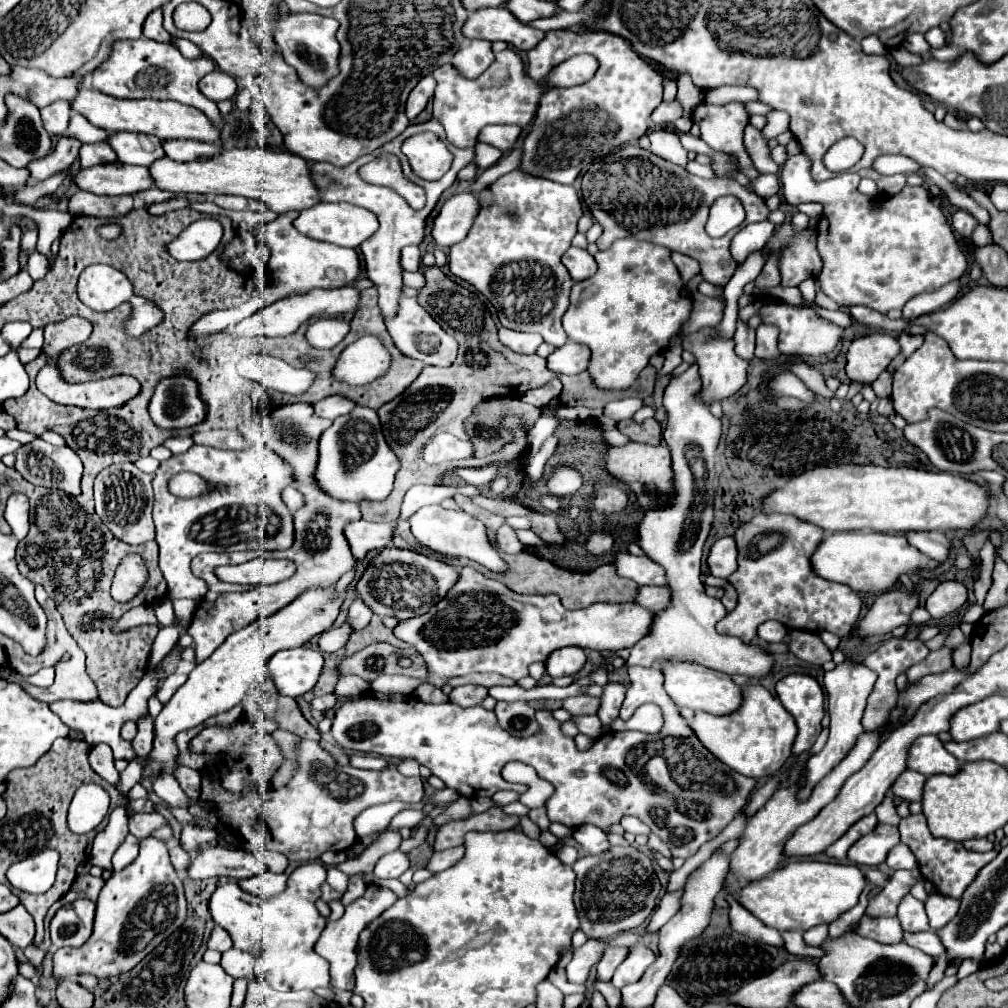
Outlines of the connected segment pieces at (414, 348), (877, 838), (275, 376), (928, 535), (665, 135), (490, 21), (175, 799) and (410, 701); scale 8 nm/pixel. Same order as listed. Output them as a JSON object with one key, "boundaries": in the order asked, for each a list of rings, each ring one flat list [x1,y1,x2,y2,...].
{"boundaries":[[[401,298,399,314,395,318,385,320,385,324,393,338,393,344,405,356,421,360,423,364,429,364,429,366,451,366,455,362,455,356,457,356,455,338,451,338,447,332,443,332,439,322,417,302,417,298]],[[879,824,871,834,859,838,847,852,849,862,859,866,879,866,889,850,899,844,899,830,891,824]],[[251,354,243,358,239,362,239,374,259,382,265,388,287,394,303,394,317,378,315,372,307,368,289,366,285,360,267,354]],[[909,532,905,534,911,546,915,546,919,552,927,554,929,558,935,558,939,562,945,562,951,550,951,540,943,532]],[[653,130,649,132,649,140,651,140,651,150,657,156,667,158,669,162,675,162,681,166,687,164,687,150,681,146,677,134,665,132,665,130]],[[481,8,471,12,463,26,463,34,467,38,481,38,489,42,503,40,517,50,531,50,545,36,545,32,523,24,507,8]],[[157,774,153,776,152,789,159,798,163,798,165,802,169,802,175,808,183,808,189,798,185,796,185,792,181,790,179,782,170,774]],[[635,666,621,718,629,720,645,702,653,702,663,710,665,724,659,734,633,730,605,732,587,752,577,750,573,738,563,734,561,722,555,720,549,710,535,713,543,734,531,740,515,740,501,730,495,712,483,706,461,708,453,702,425,704,415,696,377,692,345,702,335,714,331,736,341,748,351,752,375,752,387,758,419,760,419,764,427,766,447,788,457,790,465,798,493,796,499,790,523,794,527,786,509,784,501,776,501,768,507,762,521,760,533,766,539,778,555,786,555,794,549,800,551,822,561,822,569,828,595,824,603,832,609,832,613,824,619,824,623,816,631,814,643,820,651,832,667,844,671,856,689,858,745,808,757,780,737,774,699,742,675,702,663,690,663,672,659,668]]]}

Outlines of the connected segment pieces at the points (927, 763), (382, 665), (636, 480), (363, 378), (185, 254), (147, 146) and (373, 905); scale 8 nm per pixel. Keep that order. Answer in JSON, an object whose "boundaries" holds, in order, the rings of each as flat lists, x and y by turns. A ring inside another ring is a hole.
{"boundaries":[[[937,736,917,738,915,746,911,746,907,766,909,770,921,772,925,776,933,776,933,774,953,776,961,770,961,762,945,750,943,742]],[[387,642,365,646,363,650,347,656,339,664,337,674,355,674,365,682,373,682,381,674,405,674,405,676,427,676,427,668,417,652,409,648,395,648],[401,658,409,658,413,666,399,666]],[[629,442,625,446,613,446,607,452,607,470,619,478,623,484,635,492,637,502,643,510,657,510,665,508,673,500,673,468,671,468,671,454,667,446,649,446]],[[365,334,349,344,337,358,331,372,339,382,351,386,365,386,387,374,391,366,391,352,375,334]],[[203,218,191,222,173,242,167,245,167,252,178,261,203,260,221,242,223,226,215,218],[175,242,179,250,175,250]],[[133,132,111,134,107,142,117,152,119,160,123,164,145,162,145,164,137,164,137,166,151,166,155,160,165,158,161,140,155,136,149,136,149,134,133,134]],[[369,886,367,888,367,894,359,900,355,900,353,904,347,906,345,914,341,920,337,922,327,922,325,930,321,932,317,944,315,944,315,952,319,956,323,956,325,960,329,960,331,964,331,986,333,988,339,988,339,990,353,990,355,988,355,976,353,976,353,970,355,970,355,964,357,964,357,954,355,954,355,948,357,948,357,938,361,934,361,930,375,918,379,916,383,910,387,910,391,904,395,904,397,896,391,892,391,890,385,890,385,888,375,888,375,886]]]}

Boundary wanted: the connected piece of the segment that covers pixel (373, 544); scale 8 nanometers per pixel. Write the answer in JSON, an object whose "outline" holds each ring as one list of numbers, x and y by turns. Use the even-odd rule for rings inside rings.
{"outline":[[357,520,345,526,345,536,349,540,355,560,363,560,371,550,385,548,393,540,393,524,377,524,367,520]]}

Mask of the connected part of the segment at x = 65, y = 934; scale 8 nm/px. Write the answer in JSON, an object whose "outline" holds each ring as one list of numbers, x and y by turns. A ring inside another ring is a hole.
{"outline":[[75,900,57,910,51,920,51,946,53,950,65,946,83,946,93,928,95,902]]}

